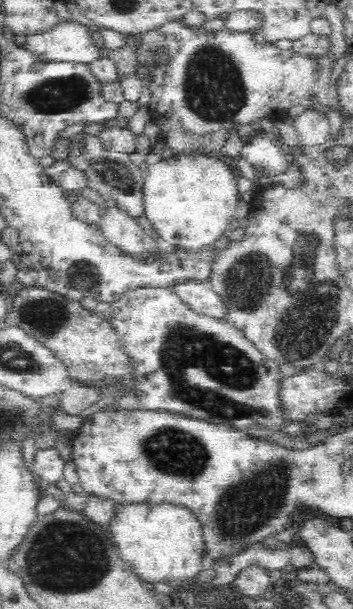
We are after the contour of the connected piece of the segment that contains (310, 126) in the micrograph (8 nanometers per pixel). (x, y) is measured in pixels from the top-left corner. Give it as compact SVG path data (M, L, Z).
M304 111L293 120L293 125L302 149L324 146L330 139L329 119L322 112Z

